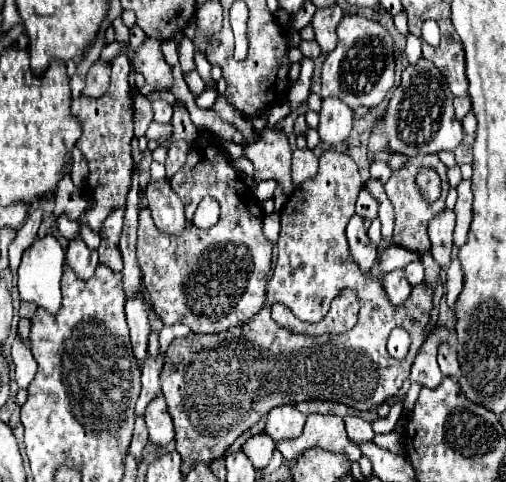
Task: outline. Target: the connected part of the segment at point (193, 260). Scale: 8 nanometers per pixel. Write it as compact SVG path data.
M210 132L198 136L196 142L190 146L186 154L186 164L170 178L170 186L172 192L184 202L184 214L188 222L192 220L196 206L204 196L214 196L220 202L220 220L206 230L188 224L180 236L168 236L154 226L148 208L140 210L136 258L154 312L160 316L164 326L186 324L194 334L216 334L232 326L250 322L252 316L258 314L264 304L266 274L270 270L270 258L272 258L272 244L262 234L262 210L252 202L250 188L242 182L228 154L222 150L222 146L216 140L212 140Z

